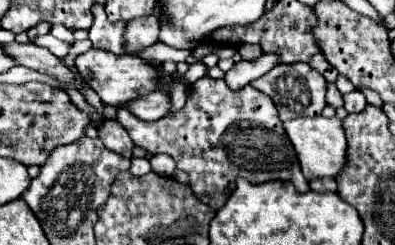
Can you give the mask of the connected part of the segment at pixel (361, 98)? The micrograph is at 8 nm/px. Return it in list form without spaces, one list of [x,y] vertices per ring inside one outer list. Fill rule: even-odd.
[[[357,89],[351,91],[351,93],[347,93],[347,95],[343,95],[343,101],[345,101],[347,113],[359,113],[359,111],[363,111],[365,105],[367,105],[365,95],[363,95],[361,91],[357,91]]]

